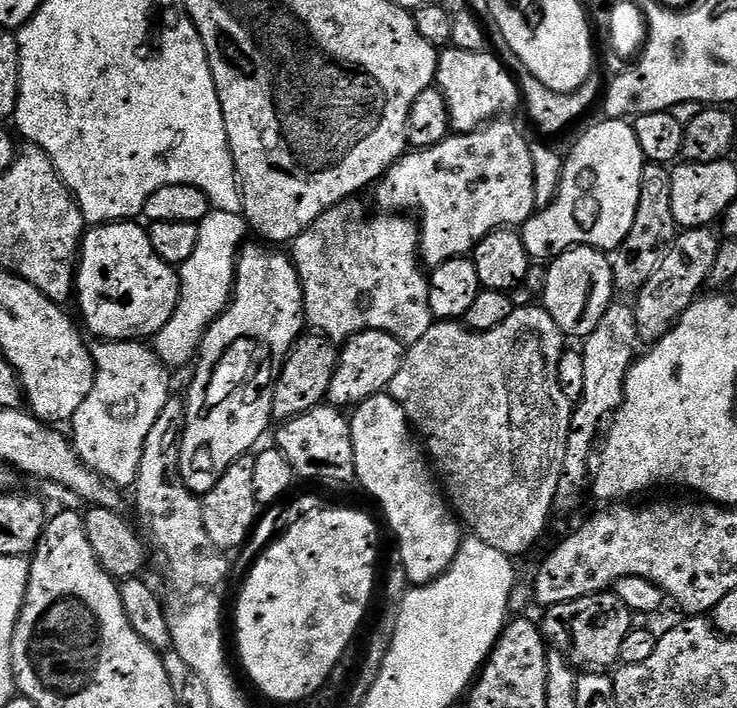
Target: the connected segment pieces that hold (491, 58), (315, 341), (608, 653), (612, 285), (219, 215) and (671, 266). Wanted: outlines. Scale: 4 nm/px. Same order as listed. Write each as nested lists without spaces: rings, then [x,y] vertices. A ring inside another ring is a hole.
[[[449,46],[439,53],[439,57],[435,87],[439,88],[446,98],[453,133],[477,132],[485,124],[491,124],[497,118],[507,117],[512,114],[508,112],[521,107],[522,97],[516,79],[499,56],[491,51],[467,52]]]
[[[323,334],[301,335],[292,353],[284,359],[280,376],[272,388],[272,418],[283,422],[306,414],[311,408],[321,407],[325,403],[330,382],[334,378],[338,348]]]
[[[612,590],[596,592],[569,604],[559,604],[547,609],[546,616],[556,620],[552,628],[558,635],[572,636],[571,663],[584,670],[608,670],[612,663],[615,665],[620,658],[622,642],[634,626],[634,613]]]
[[[577,246],[569,248],[547,265],[546,288],[542,295],[542,306],[558,322],[565,337],[587,338],[614,302],[616,283],[612,273],[612,261],[601,249]]]
[[[209,210],[199,225],[198,246],[194,246],[194,254],[190,254],[190,258],[186,258],[186,262],[178,268],[180,301],[170,322],[166,322],[154,338],[155,352],[173,369],[183,364],[191,365],[197,359],[208,327],[227,310],[236,286],[236,261],[240,259],[240,249],[246,243],[244,235],[250,232],[243,215],[215,210]]]
[[[709,227],[681,231],[658,270],[647,280],[640,293],[637,293],[633,308],[638,336],[643,345],[651,346],[663,338],[707,285],[721,245],[719,235],[717,234],[717,238],[712,231],[714,230]]]

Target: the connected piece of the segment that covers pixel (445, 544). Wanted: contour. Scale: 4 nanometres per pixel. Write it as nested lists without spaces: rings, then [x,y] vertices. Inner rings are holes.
[[[390,394],[371,396],[355,405],[353,412],[356,413],[351,413],[350,423],[356,480],[380,503],[400,543],[398,562],[406,566],[409,585],[437,580],[456,561],[462,543],[461,521],[454,515],[430,467],[429,457],[418,443],[413,425],[398,401]]]

